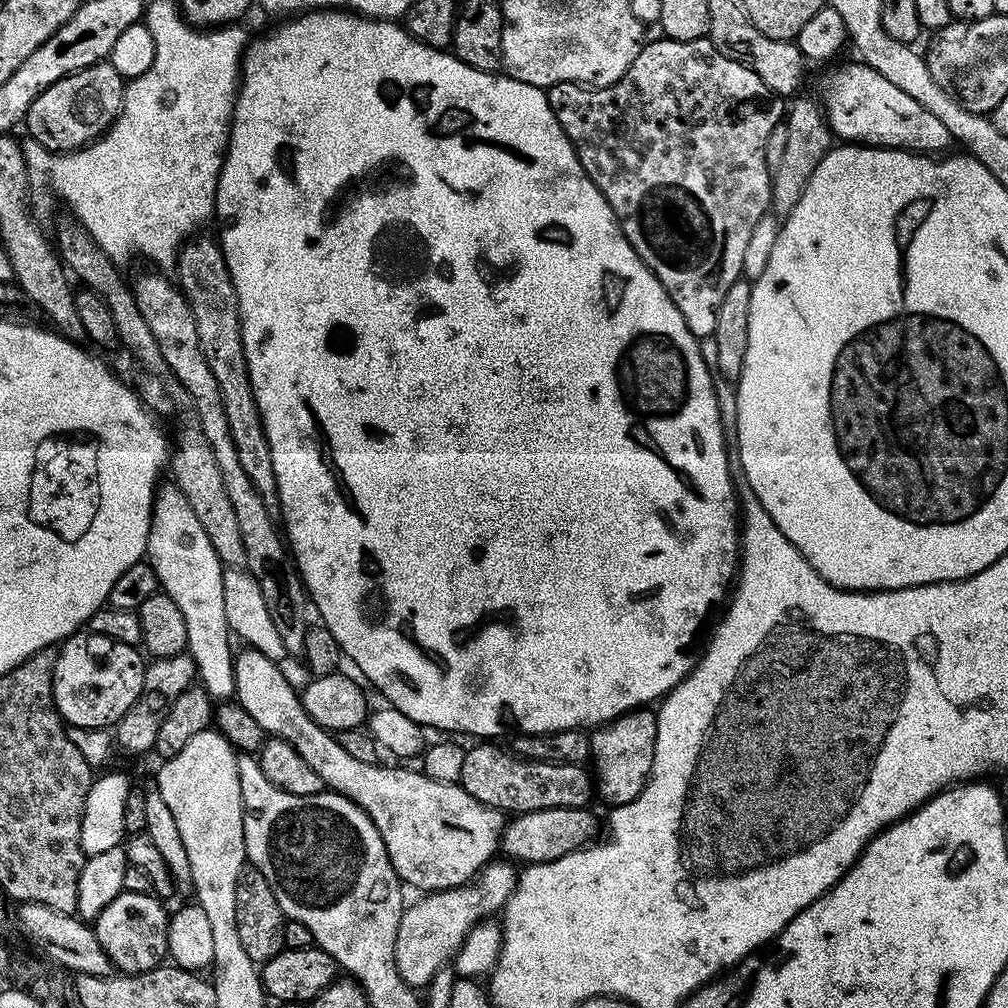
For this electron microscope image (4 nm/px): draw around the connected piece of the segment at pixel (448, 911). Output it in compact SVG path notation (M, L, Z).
M496 858L484 865L478 878L461 888L421 895L417 904L409 903L398 922L398 938L394 942L394 958L400 977L417 990L427 989L432 975L455 957L467 934L485 918L499 913L516 888L518 868L504 858Z

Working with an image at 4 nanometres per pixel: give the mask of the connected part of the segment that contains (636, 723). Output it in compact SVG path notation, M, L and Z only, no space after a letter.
M648 708L636 709L597 727L589 735L589 753L596 766L597 795L611 807L626 805L637 799L652 772L654 746L657 742L657 720Z

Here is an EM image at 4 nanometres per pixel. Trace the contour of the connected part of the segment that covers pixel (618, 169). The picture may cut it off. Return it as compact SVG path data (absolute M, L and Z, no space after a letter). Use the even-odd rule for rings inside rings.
M705 38L682 42L659 39L649 39L645 43L638 58L634 58L634 62L618 82L607 84L605 88L570 82L553 84L547 89L548 101L550 110L554 110L554 118L558 118L558 126L562 126L566 138L574 146L582 170L586 170L586 174L592 179L594 186L598 186L606 202L610 202L630 246L634 246L638 258L642 258L642 262L656 275L658 282L662 282L666 294L670 294L674 306L678 306L678 314L686 318L686 326L696 337L703 338L712 335L714 322L718 322L718 306L722 306L722 297L726 295L726 290L730 290L730 286L741 279L744 270L742 257L746 254L746 246L750 242L754 225L758 218L769 215L772 203L772 169L766 162L766 142L770 139L770 130L774 130L774 126L782 122L786 104L770 90L770 86L766 86L766 82L762 82L762 78L758 78L758 74L754 74L754 70L723 56L712 45L711 40Z

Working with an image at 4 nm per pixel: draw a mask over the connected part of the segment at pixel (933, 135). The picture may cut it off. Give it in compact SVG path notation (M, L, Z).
M855 63L842 65L829 78L828 85L824 88L824 100L822 99L828 126L839 139L840 136L844 139L841 141L855 142L860 146L899 148L917 154L940 154L948 150L943 150L943 148L953 147L954 141L950 130L946 130L945 124L939 118L934 118L934 114L930 114L930 110L926 110L918 102L914 102L914 98L910 98L910 94L898 90L898 86L894 86L894 82L882 78L882 74L878 74L878 70L874 70L869 64Z

